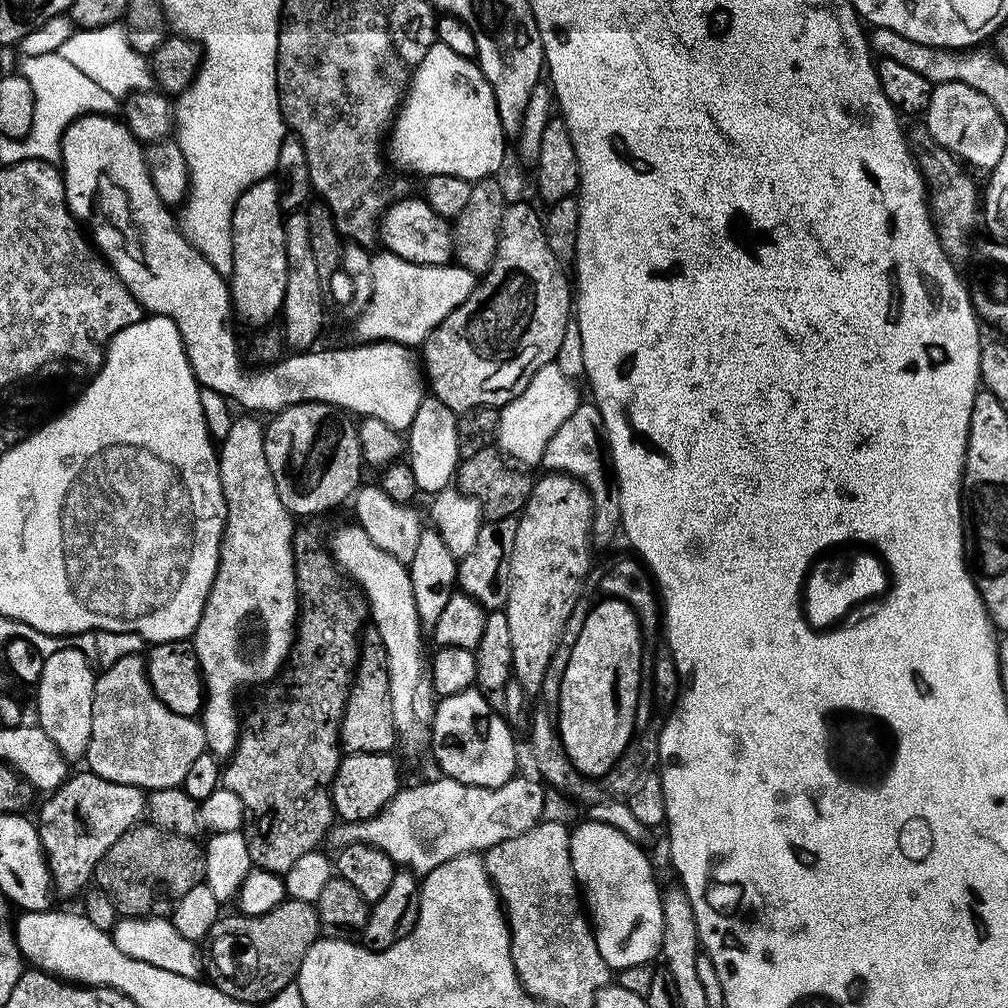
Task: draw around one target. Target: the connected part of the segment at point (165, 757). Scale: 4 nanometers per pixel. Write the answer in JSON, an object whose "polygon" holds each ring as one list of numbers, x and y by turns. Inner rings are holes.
{"polygon":[[141,655,122,656,97,675,91,736,84,757,89,771,147,791,174,788,183,785,191,763,206,749,203,725,193,717,174,714,154,694]]}

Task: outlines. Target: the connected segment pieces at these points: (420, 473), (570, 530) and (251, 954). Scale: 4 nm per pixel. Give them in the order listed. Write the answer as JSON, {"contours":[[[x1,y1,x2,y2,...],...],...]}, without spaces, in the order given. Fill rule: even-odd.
{"contours":[[[428,394,421,399,418,414,414,414,414,422,406,430,406,463,414,470,414,482,421,493,435,494,453,483,456,465,461,461,456,417,457,413]],[[548,472,541,480,537,479,530,490,530,498,526,506,520,511,516,522,516,533,514,534,514,550,510,554,510,598,504,605,503,611,506,614,506,622,510,626,510,650,512,651,512,675,522,686,525,694,536,692,544,684,544,679,548,676,548,667,552,664,552,655,556,652,556,647,560,644,560,635,564,632,564,627,568,624,568,619,572,616,572,611,576,608,576,595,580,592,580,587,584,584,584,579,588,576,588,563,592,560,592,499,590,494,584,489,583,484,573,476,565,476,563,472]],[[286,898,279,907,261,916,221,915,212,933,206,937,208,956,206,952,206,976,217,988,222,989,230,998,238,998,250,1006,267,1005,282,989,289,987,300,973,302,958,306,958,306,950,314,946,321,935,320,915,316,913,315,904,307,904,301,900]]]}

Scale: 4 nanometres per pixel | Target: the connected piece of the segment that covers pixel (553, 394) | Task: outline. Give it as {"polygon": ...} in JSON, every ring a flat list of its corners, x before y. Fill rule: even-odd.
{"polygon":[[555,362,542,366,532,375,526,390,522,390,518,398,499,409,500,421,495,438,499,451,517,465,539,465,544,459,546,442,554,438,554,430,558,430,558,426,562,426,562,422,566,422,566,418,570,418,570,414,574,414,574,410,582,402,576,385,577,381,562,374]]}

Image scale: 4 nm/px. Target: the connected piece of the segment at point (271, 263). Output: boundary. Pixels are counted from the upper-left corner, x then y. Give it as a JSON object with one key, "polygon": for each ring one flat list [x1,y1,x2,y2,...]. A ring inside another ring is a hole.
{"polygon":[[269,178,252,184,236,203,232,219,234,266,230,277,232,310,250,326,271,325,281,315,286,298,285,209,280,199,280,185]]}

